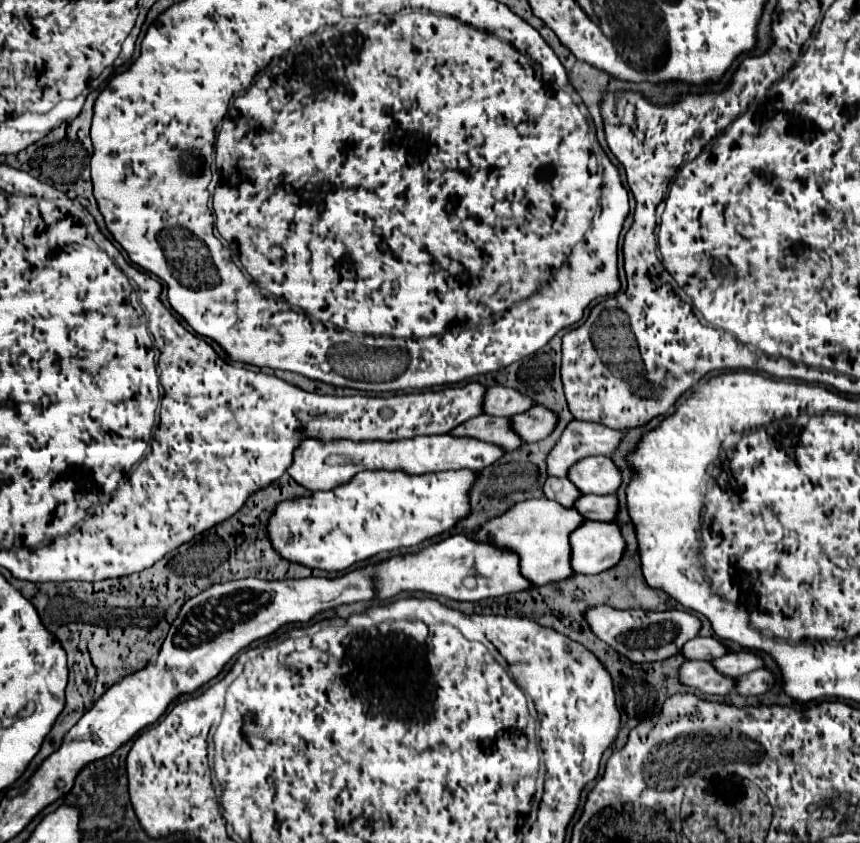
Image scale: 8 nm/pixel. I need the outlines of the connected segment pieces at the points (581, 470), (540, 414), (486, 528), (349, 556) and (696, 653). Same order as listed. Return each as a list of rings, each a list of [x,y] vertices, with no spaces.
[[[590,456],[570,468],[568,478],[582,494],[616,494],[622,474],[608,456]]]
[[[536,406],[528,412],[516,414],[512,418],[512,428],[524,442],[536,442],[556,428],[556,414],[544,406]]]
[[[536,498],[536,500],[526,500],[522,504],[516,504],[506,514],[486,522],[480,528],[480,532],[476,532],[476,538],[518,552],[522,574],[528,580],[532,580],[532,584],[542,586],[550,582],[568,580],[570,576],[574,576],[570,566],[570,556],[572,556],[570,534],[584,520],[586,518],[580,518],[580,512],[576,512],[576,508],[564,508],[554,500]]]
[[[476,470],[432,472],[424,476],[358,472],[348,484],[332,492],[316,492],[276,504],[268,518],[268,540],[286,562],[342,572],[380,552],[410,548],[454,528],[456,520],[470,516],[468,496],[474,486],[472,480],[476,480]]]
[[[696,636],[692,642],[686,642],[682,648],[682,654],[686,656],[686,660],[716,660],[720,656],[724,656],[728,652],[726,644],[722,644],[722,640],[718,638],[702,638]]]

